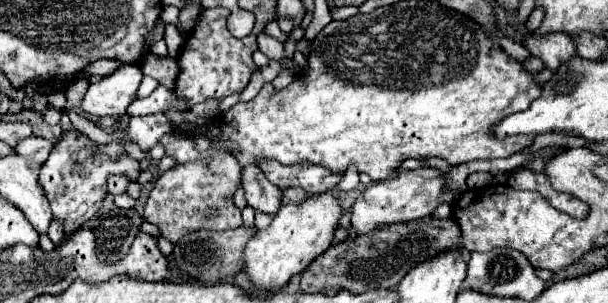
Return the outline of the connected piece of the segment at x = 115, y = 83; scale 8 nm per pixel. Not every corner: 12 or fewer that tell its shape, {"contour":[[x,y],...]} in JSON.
{"contour":[[120,66],[88,84],[82,110],[124,116],[142,72]]}

